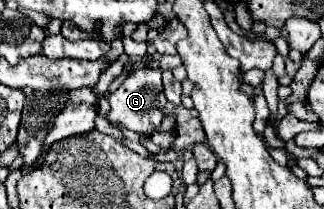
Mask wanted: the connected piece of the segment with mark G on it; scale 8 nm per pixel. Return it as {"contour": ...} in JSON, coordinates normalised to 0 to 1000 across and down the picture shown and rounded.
{"contour":[[[426,330],[395,359],[395,378],[340,445],[340,531],[327,541],[327,569],[352,598],[377,598],[401,627],[469,646],[494,608],[506,569],[506,512],[512,512],[512,464],[500,426],[500,330]]]}

